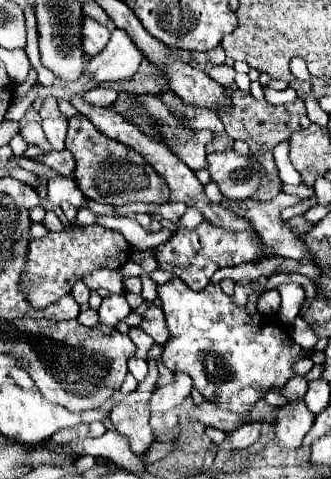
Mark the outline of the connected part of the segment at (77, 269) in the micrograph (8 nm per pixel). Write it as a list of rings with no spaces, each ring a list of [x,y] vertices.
[[[98,225],[70,227],[60,233],[46,233],[42,239],[30,243],[28,261],[22,271],[22,291],[34,309],[46,309],[62,295],[68,295],[74,283],[82,279],[84,273],[92,273],[104,267],[120,269],[128,263],[130,255],[132,247],[124,237],[120,237],[116,231],[108,231]]]

